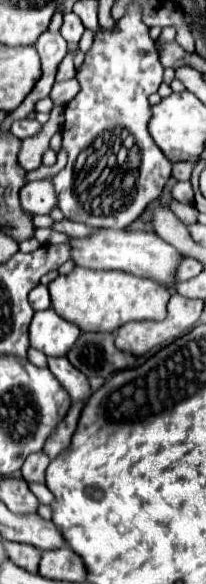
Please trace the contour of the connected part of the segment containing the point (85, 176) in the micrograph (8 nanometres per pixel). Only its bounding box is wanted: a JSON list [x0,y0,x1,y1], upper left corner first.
[49,18,171,230]

